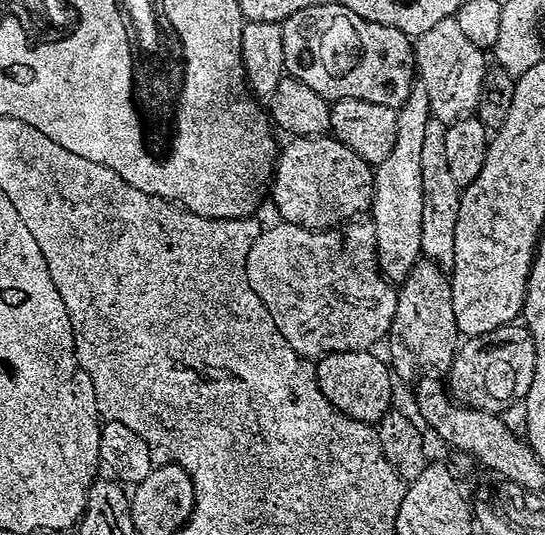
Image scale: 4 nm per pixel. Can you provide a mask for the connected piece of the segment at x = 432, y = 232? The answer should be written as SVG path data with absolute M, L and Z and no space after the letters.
M431 118L428 129L424 129L424 142L420 156L420 177L424 177L424 221L420 233L422 255L433 260L443 269L454 266L454 246L456 245L456 221L462 200L460 189L448 169L448 156L444 139L447 124Z

